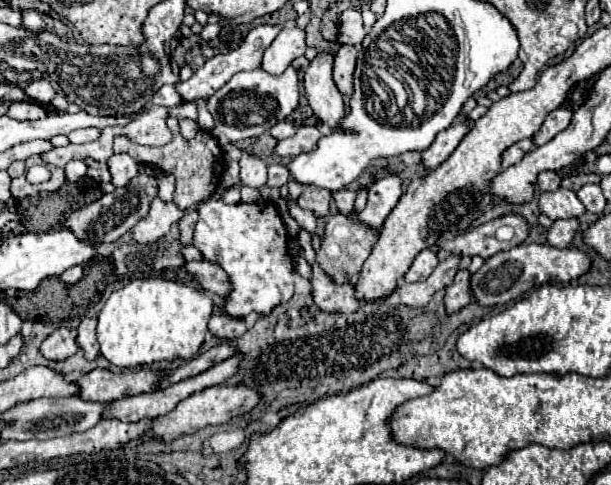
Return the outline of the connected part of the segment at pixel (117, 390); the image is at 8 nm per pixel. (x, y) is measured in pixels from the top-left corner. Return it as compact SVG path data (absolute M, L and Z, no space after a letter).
M93 369L81 379L75 381L79 385L77 397L83 401L99 401L99 403L111 403L121 397L133 397L147 391L153 391L157 387L159 371L151 369L125 369L119 373Z

